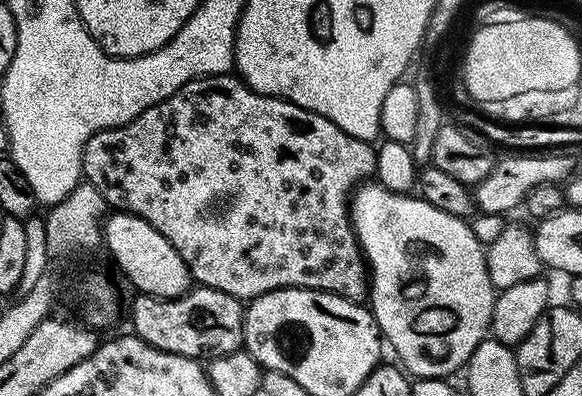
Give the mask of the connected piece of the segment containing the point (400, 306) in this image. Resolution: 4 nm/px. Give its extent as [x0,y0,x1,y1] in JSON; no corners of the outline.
[350,182,498,378]

